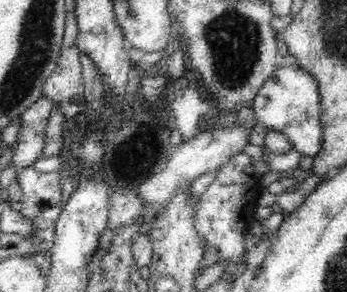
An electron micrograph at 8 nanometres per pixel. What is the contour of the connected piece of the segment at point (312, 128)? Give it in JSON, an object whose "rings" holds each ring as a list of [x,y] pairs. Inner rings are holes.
{"rings":[[[280,63],[254,98],[256,123],[265,125],[269,130],[283,133],[283,136],[291,141],[294,150],[312,159],[319,153],[324,143],[319,101],[321,101],[319,84],[310,73],[297,66],[285,66]]]}

